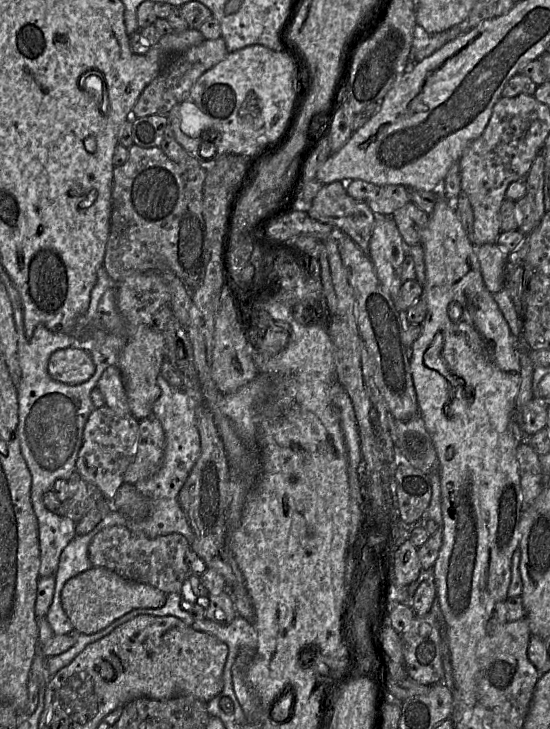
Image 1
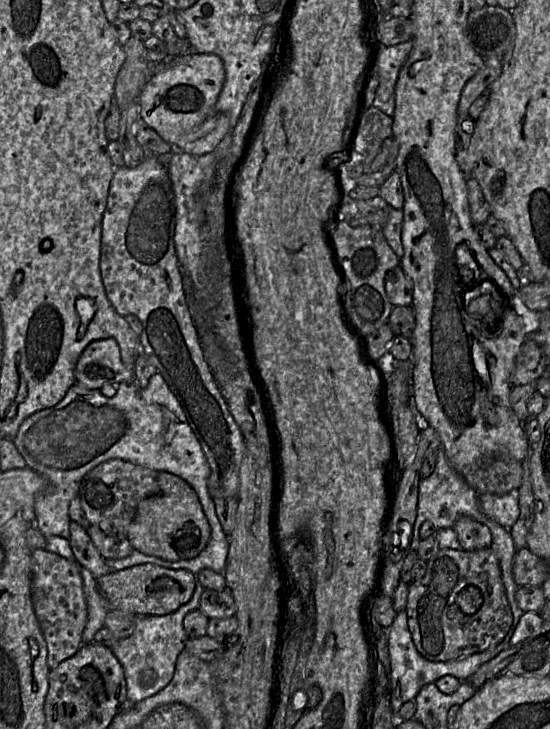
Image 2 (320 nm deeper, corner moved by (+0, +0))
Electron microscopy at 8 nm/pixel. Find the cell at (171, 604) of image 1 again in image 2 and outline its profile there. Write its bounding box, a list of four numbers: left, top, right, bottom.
[103,580,204,703]

